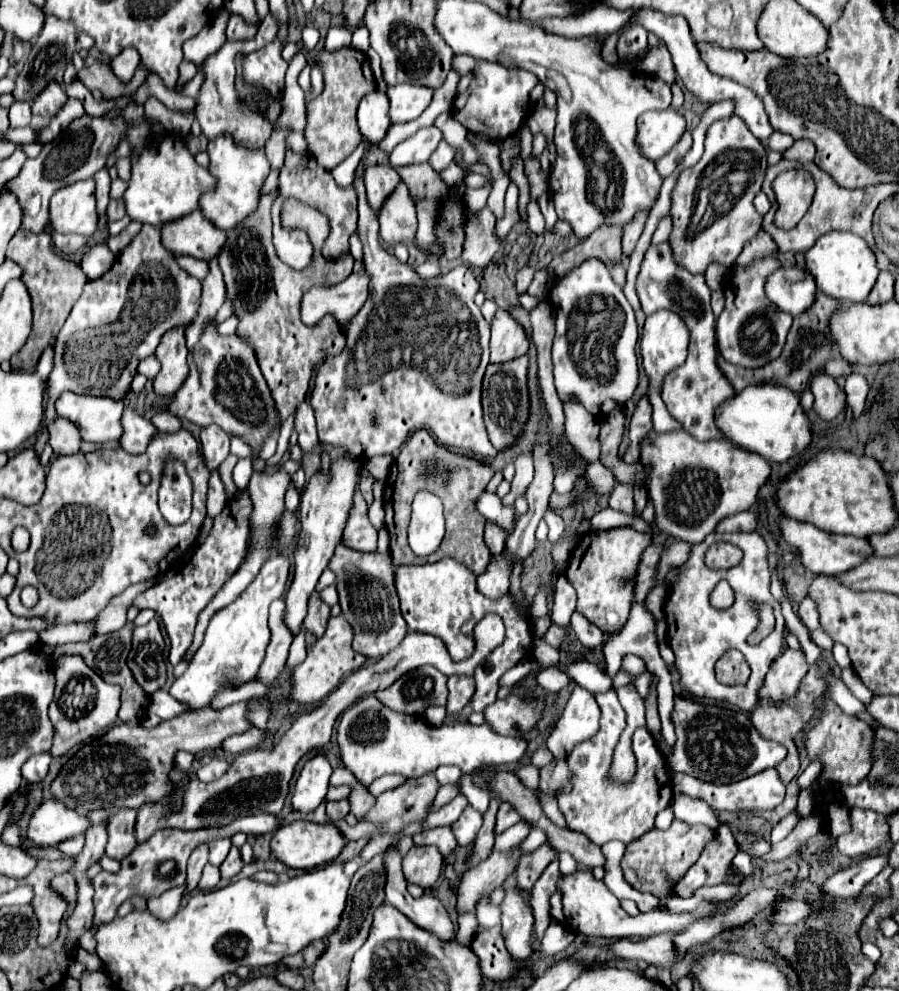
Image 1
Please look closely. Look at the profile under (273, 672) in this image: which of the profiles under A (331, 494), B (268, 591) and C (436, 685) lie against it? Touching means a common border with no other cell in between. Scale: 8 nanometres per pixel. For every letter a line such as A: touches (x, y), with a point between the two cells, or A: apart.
A: touches (283, 620)
B: touches (270, 635)
C: apart

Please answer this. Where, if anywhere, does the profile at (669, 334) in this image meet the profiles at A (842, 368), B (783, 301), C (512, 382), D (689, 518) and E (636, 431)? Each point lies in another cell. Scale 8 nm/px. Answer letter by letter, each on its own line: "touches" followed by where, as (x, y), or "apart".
A: apart
B: apart
C: apart
D: touches (665, 432)
E: touches (651, 410)

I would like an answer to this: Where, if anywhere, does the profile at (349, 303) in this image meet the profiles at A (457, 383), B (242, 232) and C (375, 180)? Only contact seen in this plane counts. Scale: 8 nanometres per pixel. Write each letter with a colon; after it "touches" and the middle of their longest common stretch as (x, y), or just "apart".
A: touches (364, 301)
B: touches (311, 288)
C: apart

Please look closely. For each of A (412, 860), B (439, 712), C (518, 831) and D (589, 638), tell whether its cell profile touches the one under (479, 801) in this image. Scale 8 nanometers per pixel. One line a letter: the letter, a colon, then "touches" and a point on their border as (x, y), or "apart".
A: apart
B: apart
C: apart
D: apart

